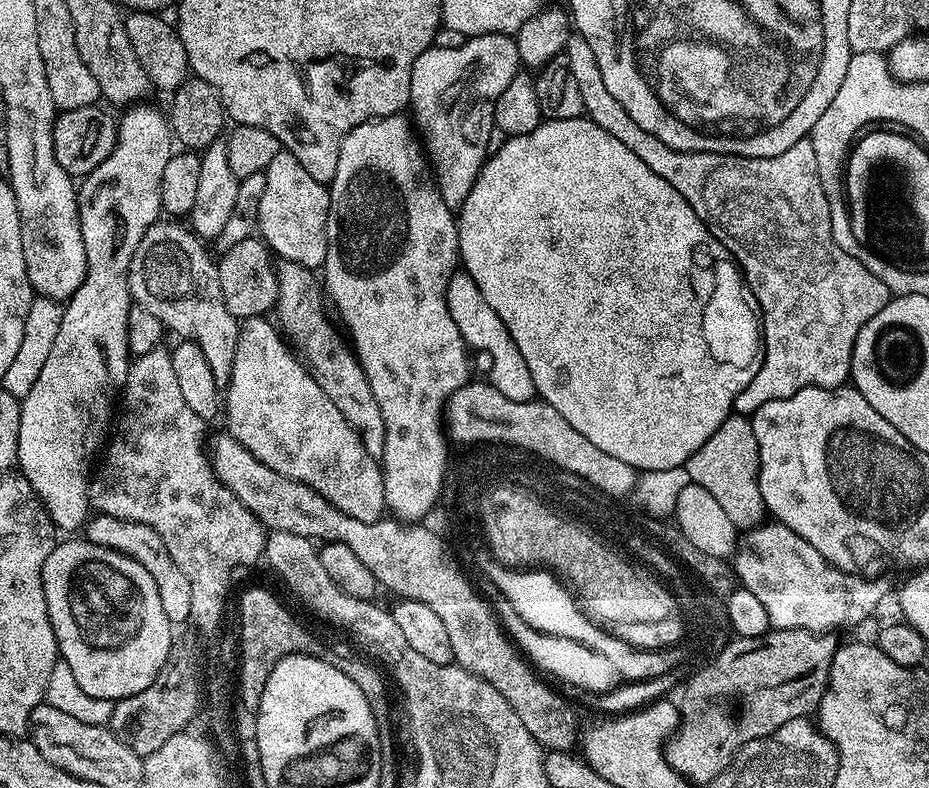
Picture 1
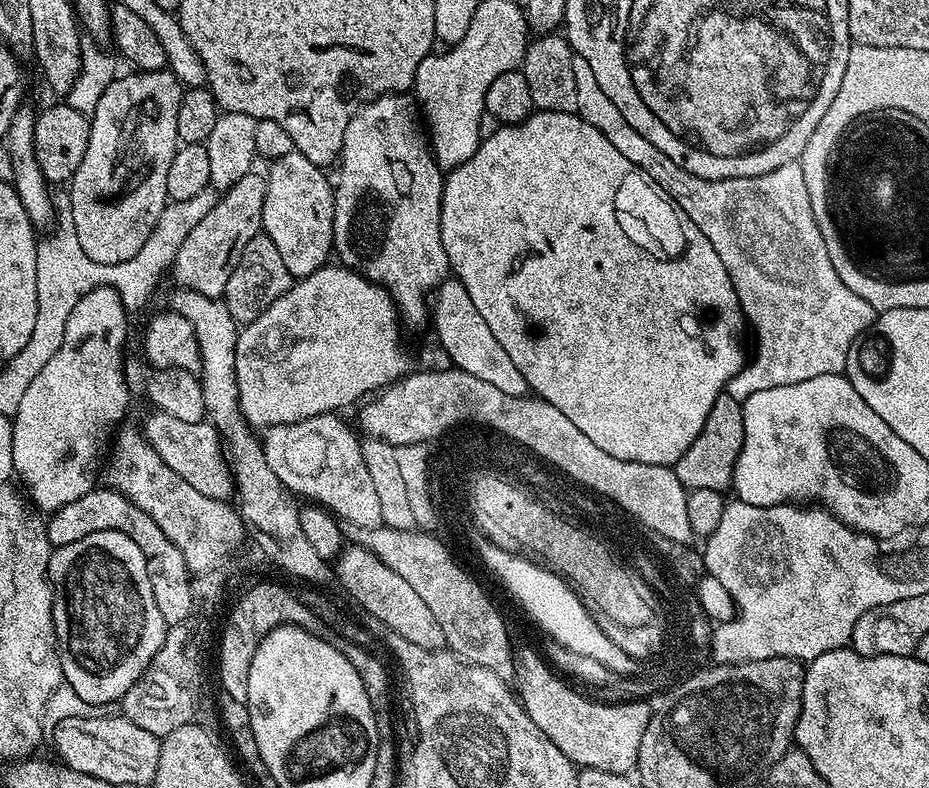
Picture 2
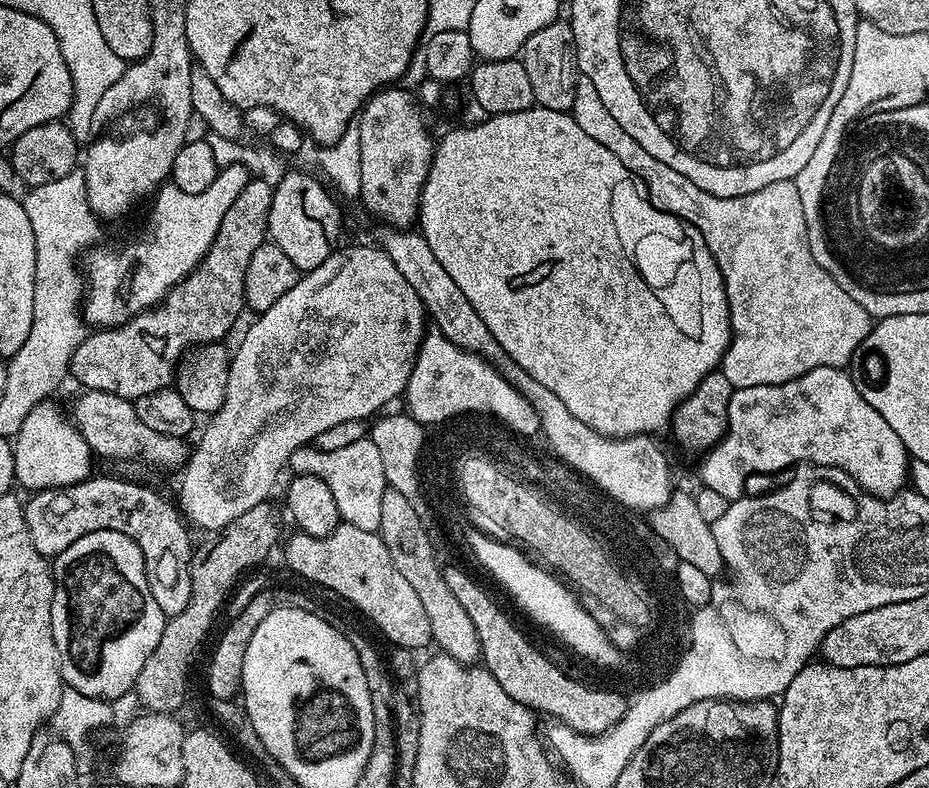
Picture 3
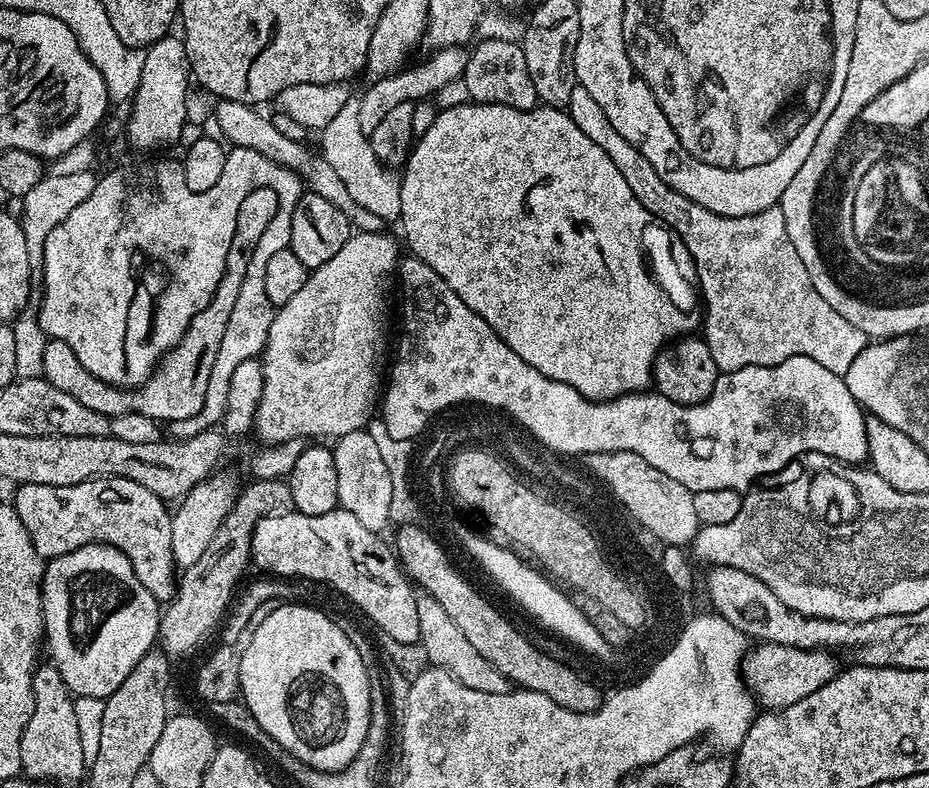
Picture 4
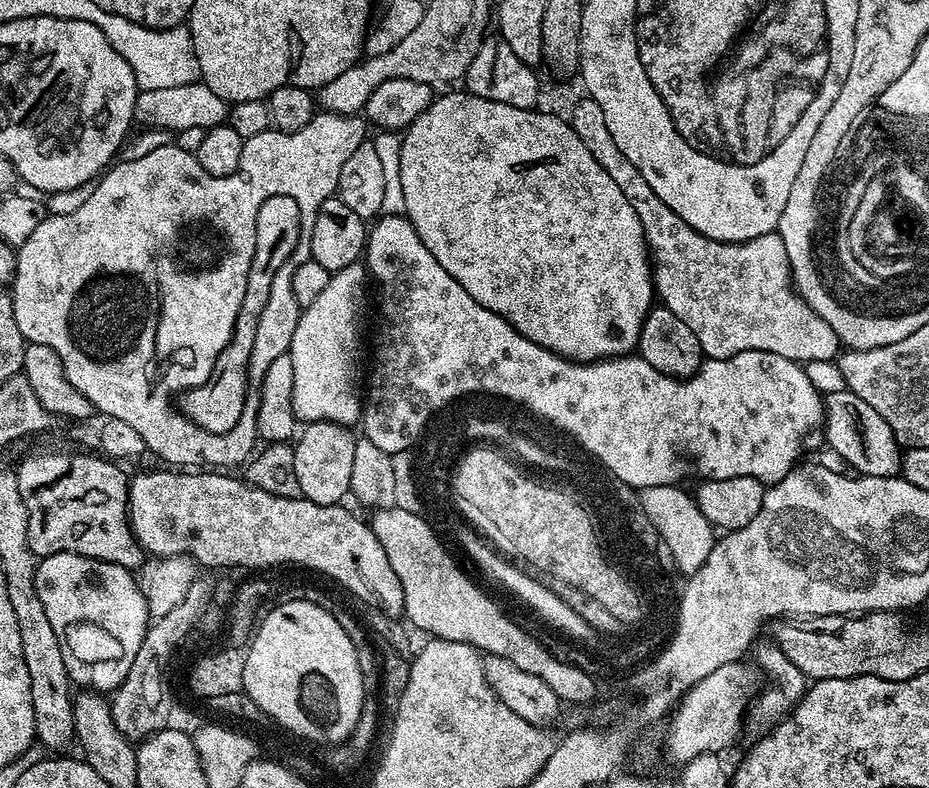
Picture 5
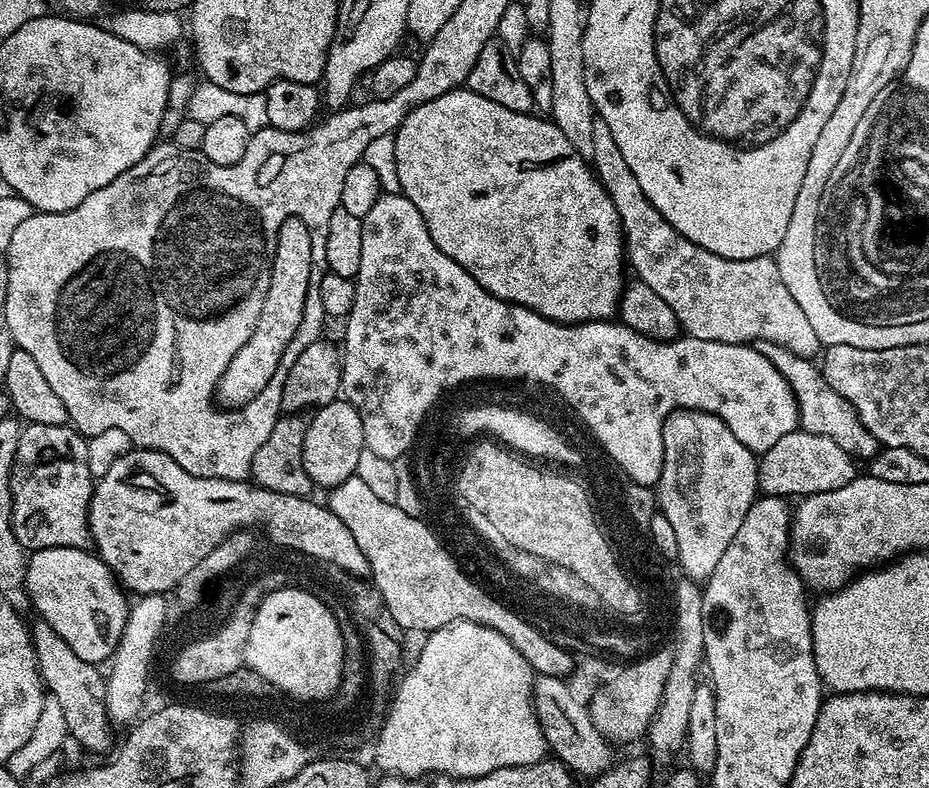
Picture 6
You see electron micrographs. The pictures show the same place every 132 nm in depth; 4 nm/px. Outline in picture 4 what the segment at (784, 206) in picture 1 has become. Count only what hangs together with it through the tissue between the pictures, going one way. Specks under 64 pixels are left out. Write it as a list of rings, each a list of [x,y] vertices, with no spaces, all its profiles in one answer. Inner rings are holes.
[[[577,86],[574,94],[570,94],[570,102],[566,109],[568,117],[590,138],[590,142],[602,146],[606,154],[610,154],[610,162],[618,166],[618,174],[626,178],[630,190],[634,190],[634,198],[646,206],[646,210],[657,220],[661,221],[665,228],[671,230],[682,243],[683,251],[687,252],[691,263],[696,263],[696,276],[698,292],[702,297],[702,339],[710,346],[710,354],[714,354],[714,362],[720,367],[721,373],[742,370],[746,366],[774,366],[778,362],[786,362],[786,358],[805,356],[814,358],[826,370],[843,376],[850,370],[850,362],[862,354],[866,346],[866,338],[858,326],[846,322],[818,290],[814,290],[810,274],[806,266],[802,266],[802,258],[798,258],[792,251],[792,239],[786,234],[786,218],[782,210],[777,206],[767,208],[758,214],[749,216],[723,216],[706,210],[706,206],[698,206],[690,198],[678,194],[642,158],[642,154],[614,126],[610,126],[610,118],[602,114],[602,106],[590,98],[590,93]]]

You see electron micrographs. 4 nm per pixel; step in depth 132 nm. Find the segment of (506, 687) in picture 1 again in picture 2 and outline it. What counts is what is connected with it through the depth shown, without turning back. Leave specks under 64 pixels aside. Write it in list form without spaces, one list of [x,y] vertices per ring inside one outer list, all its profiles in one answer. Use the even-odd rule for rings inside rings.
[[[153,411],[151,415],[144,420],[142,435],[162,458],[162,462],[166,462],[166,466],[170,466],[178,478],[190,482],[198,494],[227,501],[228,495],[234,492],[234,477],[226,463],[226,448],[216,427],[204,420],[182,422],[165,412]],[[344,524],[342,528],[345,541],[353,545],[370,550],[394,574],[399,574],[402,579],[410,585],[418,598],[426,602],[426,607],[434,613],[434,618],[438,621],[438,626],[442,626],[442,634],[447,651],[457,655],[461,660],[468,661],[469,664],[477,664],[486,670],[494,670],[498,678],[511,681],[514,676],[514,647],[512,640],[508,637],[508,628],[504,625],[504,620],[500,617],[498,609],[492,605],[492,600],[480,589],[480,584],[474,577],[468,576],[468,572],[448,553],[448,548],[442,541],[436,540],[435,535],[421,530],[394,530],[393,528],[359,528],[353,524]]]

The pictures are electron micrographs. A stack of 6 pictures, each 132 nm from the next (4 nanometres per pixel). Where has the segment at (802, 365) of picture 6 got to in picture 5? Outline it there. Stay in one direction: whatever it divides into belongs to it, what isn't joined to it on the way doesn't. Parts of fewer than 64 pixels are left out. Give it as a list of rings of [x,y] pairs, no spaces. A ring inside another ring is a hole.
[[[847,390],[827,393],[824,400],[824,422],[822,433],[828,444],[849,464],[849,469],[862,476],[895,476],[900,471],[902,445],[894,438],[894,430],[874,410],[874,406],[866,406],[858,394]]]

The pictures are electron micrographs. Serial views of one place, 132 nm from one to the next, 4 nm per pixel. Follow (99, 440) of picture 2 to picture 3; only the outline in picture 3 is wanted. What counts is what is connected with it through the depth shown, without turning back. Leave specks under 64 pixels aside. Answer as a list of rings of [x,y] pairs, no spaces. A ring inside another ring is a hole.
[[[35,404],[14,438],[14,470],[16,484],[29,493],[45,492],[51,488],[70,488],[93,475],[94,453],[86,438],[71,419],[60,413],[56,404]]]

